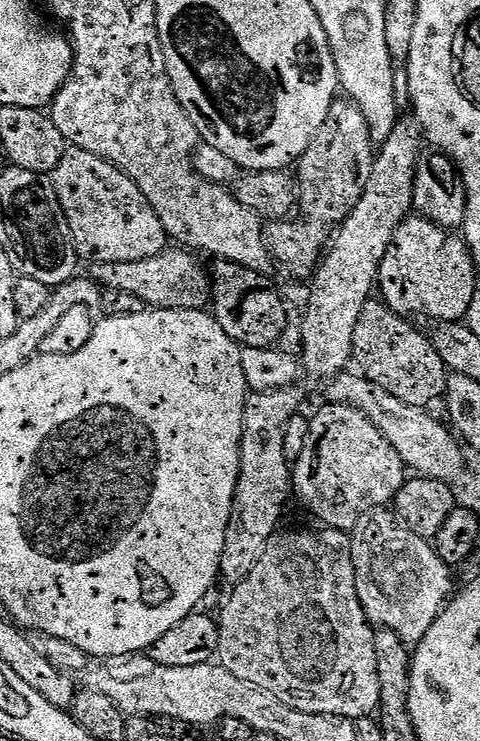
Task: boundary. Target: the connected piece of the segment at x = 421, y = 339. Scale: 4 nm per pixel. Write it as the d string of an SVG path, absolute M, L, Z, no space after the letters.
M370 302L362 310L358 318L358 326L354 326L354 353L355 363L360 363L359 371L365 377L378 383L390 394L401 399L402 402L412 407L431 409L435 400L443 401L448 391L448 367L442 362L438 350L432 345L427 335L423 336L418 329L412 325L411 319L400 316L383 302Z

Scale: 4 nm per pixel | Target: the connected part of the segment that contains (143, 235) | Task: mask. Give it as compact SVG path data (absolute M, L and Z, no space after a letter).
M68 150L57 168L51 172L50 179L58 194L58 202L66 214L66 222L70 226L70 234L74 238L81 261L89 260L96 266L142 262L143 259L154 258L162 254L169 247L168 231L162 226L158 214L154 214L142 190L138 190L136 183L110 162L89 152Z

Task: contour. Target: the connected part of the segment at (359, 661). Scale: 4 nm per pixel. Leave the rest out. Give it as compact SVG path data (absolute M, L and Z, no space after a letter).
M321 527L320 532L284 532L273 536L272 541L266 546L266 550L262 554L262 558L258 562L258 566L254 566L254 570L244 580L241 580L239 584L235 585L232 590L232 597L224 604L224 609L221 610L220 616L218 615L218 623L220 625L220 650L218 653L218 660L221 665L224 666L230 674L234 674L236 678L244 679L247 683L253 684L258 688L264 689L274 696L277 700L280 700L288 707L292 707L296 711L302 711L306 714L312 715L328 715L338 716L342 719L353 720L355 722L362 721L363 716L368 716L377 711L380 706L380 687L378 686L378 654L374 650L374 642L376 641L376 632L374 631L374 625L369 620L368 615L364 613L364 607L362 602L358 598L358 586L356 585L356 567L354 566L354 558L352 557L352 542L353 537L346 532L339 532L336 528Z

